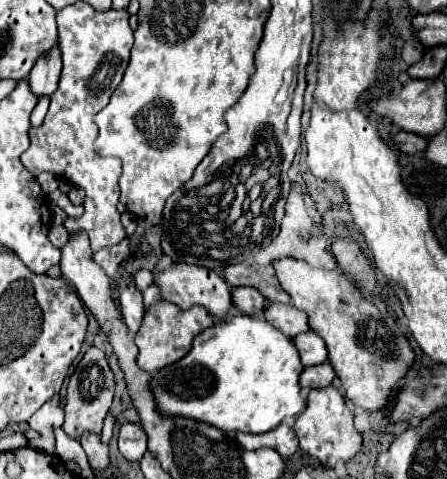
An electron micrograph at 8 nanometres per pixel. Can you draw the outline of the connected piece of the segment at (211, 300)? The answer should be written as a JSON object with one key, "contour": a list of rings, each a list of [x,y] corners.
{"contour":[[[172,262],[168,268],[160,268],[160,270],[154,272],[154,284],[160,288],[162,300],[168,300],[168,302],[172,302],[172,304],[176,304],[178,308],[184,308],[184,310],[188,310],[194,304],[200,304],[212,316],[224,318],[228,314],[228,310],[232,308],[228,284],[224,282],[224,278],[216,270]]]}

